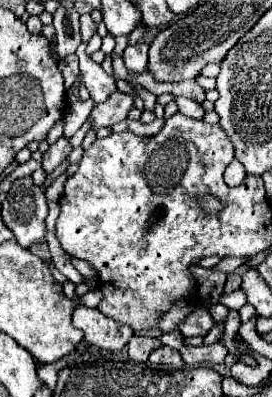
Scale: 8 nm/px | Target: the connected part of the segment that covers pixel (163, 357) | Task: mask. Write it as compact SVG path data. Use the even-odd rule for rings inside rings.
M162 346L162 348L152 350L150 362L152 362L152 364L170 364L170 366L174 366L174 368L182 368L182 366L184 366L182 356L180 356L176 350L168 348L168 346Z

